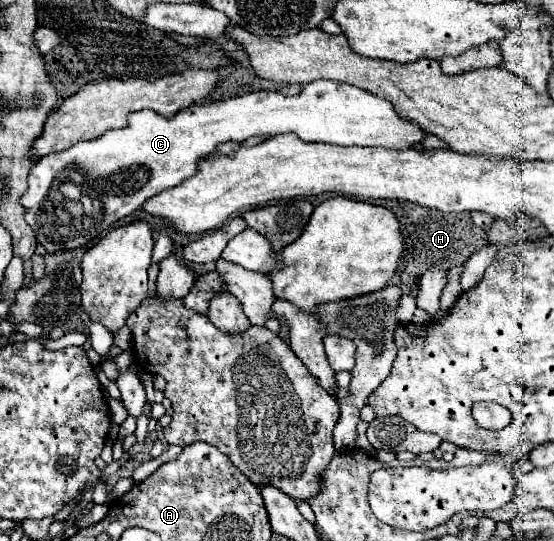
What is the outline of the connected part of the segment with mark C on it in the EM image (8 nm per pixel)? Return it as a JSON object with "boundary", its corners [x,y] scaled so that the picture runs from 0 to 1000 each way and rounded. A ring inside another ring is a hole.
{"boundary":[[[565,150],[547,161],[532,179],[518,179],[504,168],[464,168],[439,179],[421,179],[395,190],[345,194],[316,209],[312,216],[291,216],[276,201],[244,205],[233,213],[236,227],[215,238],[197,238],[175,257],[146,261],[114,283],[96,283],[67,298],[49,327],[49,353],[34,368],[45,386],[45,409],[56,416],[67,449],[74,449],[85,468],[132,464],[168,442],[182,438],[204,412],[244,394],[269,364],[291,357],[294,349],[316,346],[356,312],[356,298],[377,283],[392,279],[392,268],[403,261],[439,264],[457,250],[507,250],[532,246],[547,261],[587,261],[601,268],[652,268],[652,272],[699,272],[699,275],[738,275],[749,264],[760,264],[774,246],[764,242],[753,227],[727,220],[713,198],[648,161],[634,161],[612,150]],[[182,349],[182,383],[168,383]]]}

